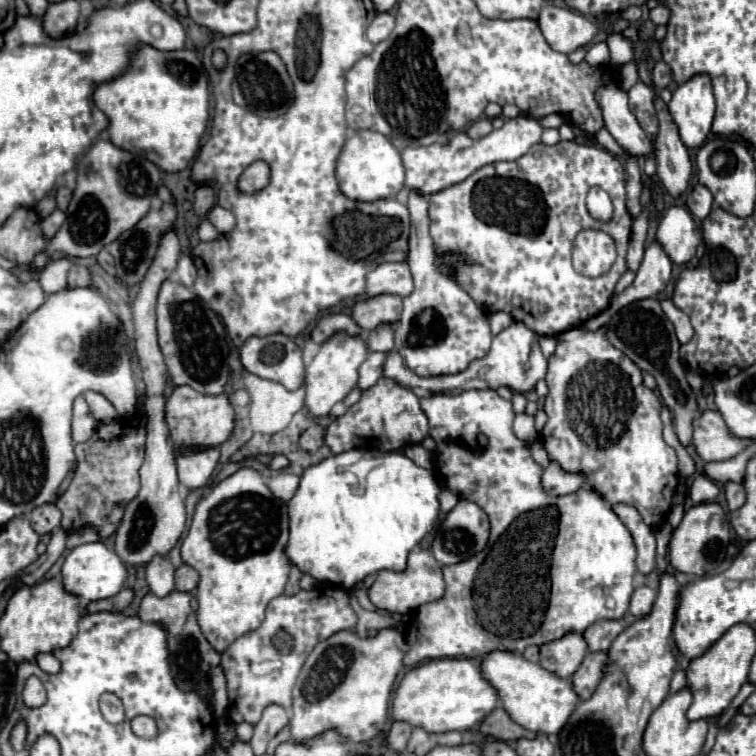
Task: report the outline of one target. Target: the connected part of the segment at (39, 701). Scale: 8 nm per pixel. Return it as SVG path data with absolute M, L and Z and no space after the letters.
M31 676L25 682L22 698L24 698L24 704L26 704L27 707L40 707L42 704L45 704L47 694L39 678Z

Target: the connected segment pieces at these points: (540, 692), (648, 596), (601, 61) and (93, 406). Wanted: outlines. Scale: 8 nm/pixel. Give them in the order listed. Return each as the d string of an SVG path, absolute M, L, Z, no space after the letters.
M504 650L488 652L480 662L480 670L484 678L488 678L492 686L496 686L502 706L510 714L510 718L532 732L542 732L542 734L560 732L578 702L578 696L574 694L570 680L558 678L548 670L544 670L540 664L532 664L524 656L514 652L504 652Z
M640 586L634 590L632 594L632 600L630 600L630 614L636 616L636 618L642 618L642 616L648 616L650 610L652 610L652 604L656 600L656 590L648 588L648 586Z
M606 42L594 44L594 46L588 50L588 54L586 54L584 60L586 60L590 66L608 66L608 64L610 64L610 56L608 56L608 46L606 46Z
M90 390L90 392L84 392L84 398L86 398L86 402L88 402L88 406L90 406L90 410L98 422L108 424L108 422L114 422L118 418L116 408L102 394Z

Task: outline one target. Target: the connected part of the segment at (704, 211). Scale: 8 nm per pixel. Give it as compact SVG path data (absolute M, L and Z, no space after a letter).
M696 186L696 188L690 192L686 204L688 204L688 210L690 210L696 218L704 220L704 218L710 214L714 202L712 202L712 194L710 194L710 190L708 190L706 186Z

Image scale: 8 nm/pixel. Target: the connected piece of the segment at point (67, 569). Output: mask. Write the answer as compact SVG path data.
M92 542L92 544L82 544L70 550L62 564L62 584L68 594L76 594L78 598L84 598L88 602L92 600L102 600L118 594L124 586L124 580L128 576L126 566L120 562L118 554L110 550L104 542Z

